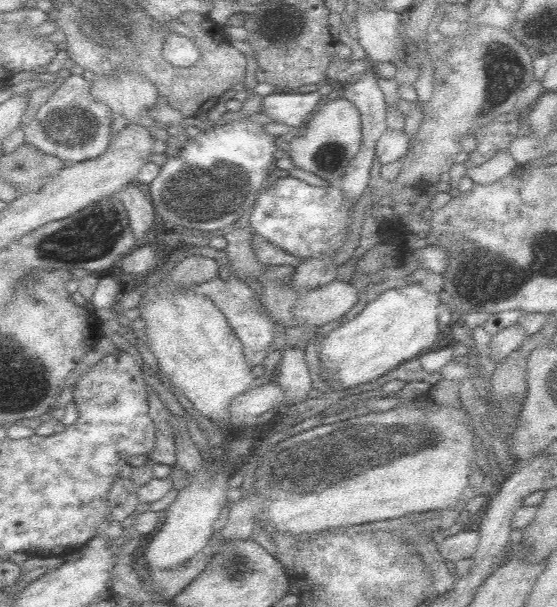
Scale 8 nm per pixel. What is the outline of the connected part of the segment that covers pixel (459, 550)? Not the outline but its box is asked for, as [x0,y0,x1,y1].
[438,530,479,565]

